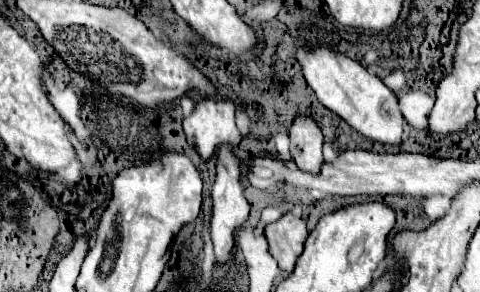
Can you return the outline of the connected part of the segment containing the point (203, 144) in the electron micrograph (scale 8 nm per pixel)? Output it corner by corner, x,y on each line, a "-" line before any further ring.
200,99
192,113
184,117
184,133
188,143
200,153
204,161
208,161
224,143
236,147
242,135
234,123
232,99

